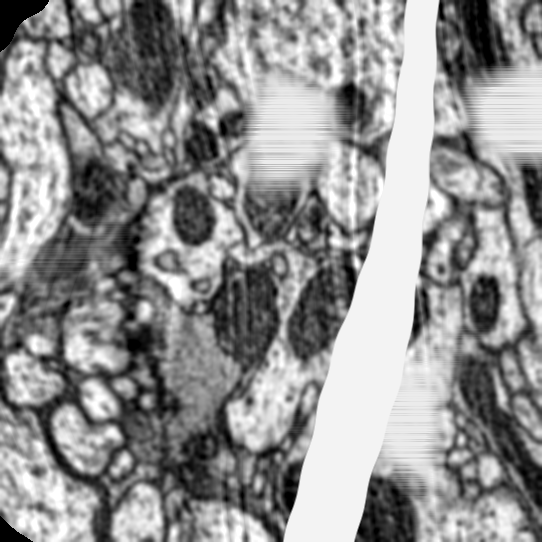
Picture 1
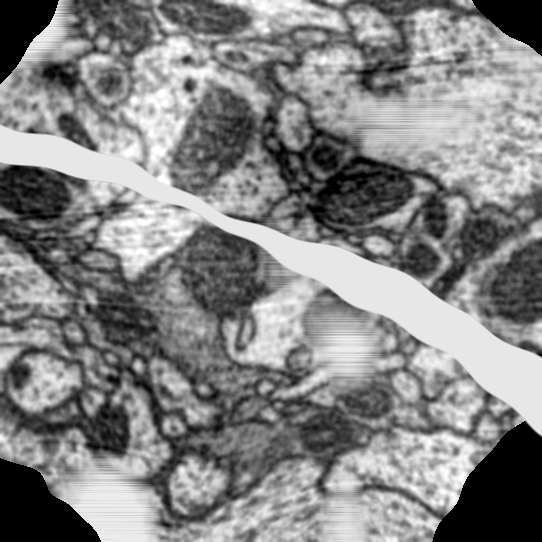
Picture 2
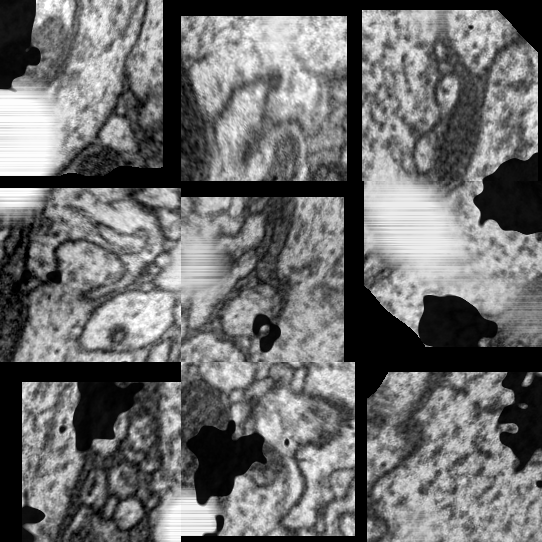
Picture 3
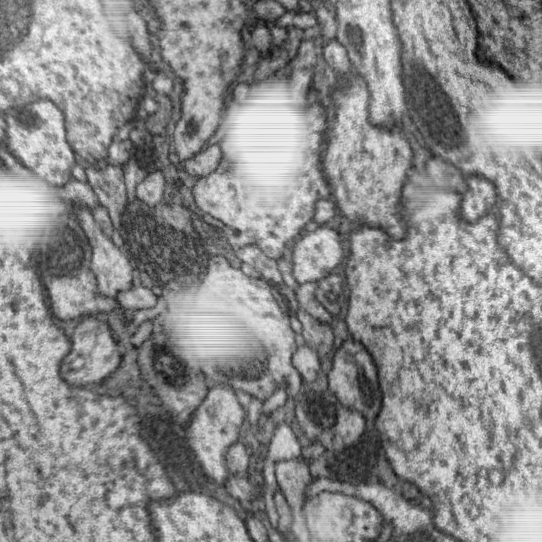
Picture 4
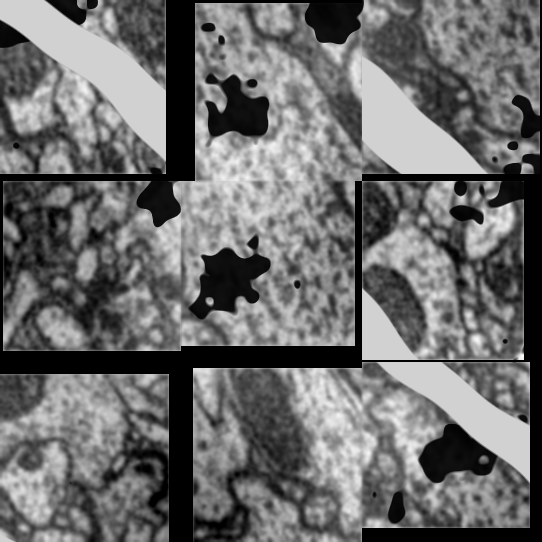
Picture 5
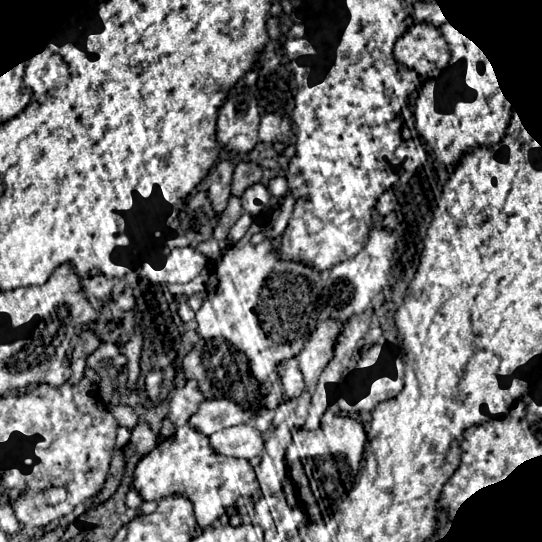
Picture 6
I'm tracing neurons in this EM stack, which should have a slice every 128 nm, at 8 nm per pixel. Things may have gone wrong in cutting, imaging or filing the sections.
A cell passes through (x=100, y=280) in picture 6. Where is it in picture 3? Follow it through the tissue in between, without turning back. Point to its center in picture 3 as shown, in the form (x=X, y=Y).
(x=340, y=89)

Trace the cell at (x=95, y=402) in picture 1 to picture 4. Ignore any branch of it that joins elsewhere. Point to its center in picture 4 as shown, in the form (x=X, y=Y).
(x=142, y=297)

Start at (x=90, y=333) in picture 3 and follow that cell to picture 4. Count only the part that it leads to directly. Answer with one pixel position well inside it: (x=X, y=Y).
(x=38, y=142)

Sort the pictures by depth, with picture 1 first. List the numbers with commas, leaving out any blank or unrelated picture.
1, 2, 4, 5, 6, 3

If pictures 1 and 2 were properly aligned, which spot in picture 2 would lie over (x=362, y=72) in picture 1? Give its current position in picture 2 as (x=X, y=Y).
(x=477, y=78)

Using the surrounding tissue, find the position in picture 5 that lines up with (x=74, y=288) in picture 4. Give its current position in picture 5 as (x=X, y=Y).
(x=27, y=95)

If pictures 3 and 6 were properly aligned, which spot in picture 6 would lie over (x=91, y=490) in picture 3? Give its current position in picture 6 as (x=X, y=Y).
(x=222, y=159)

